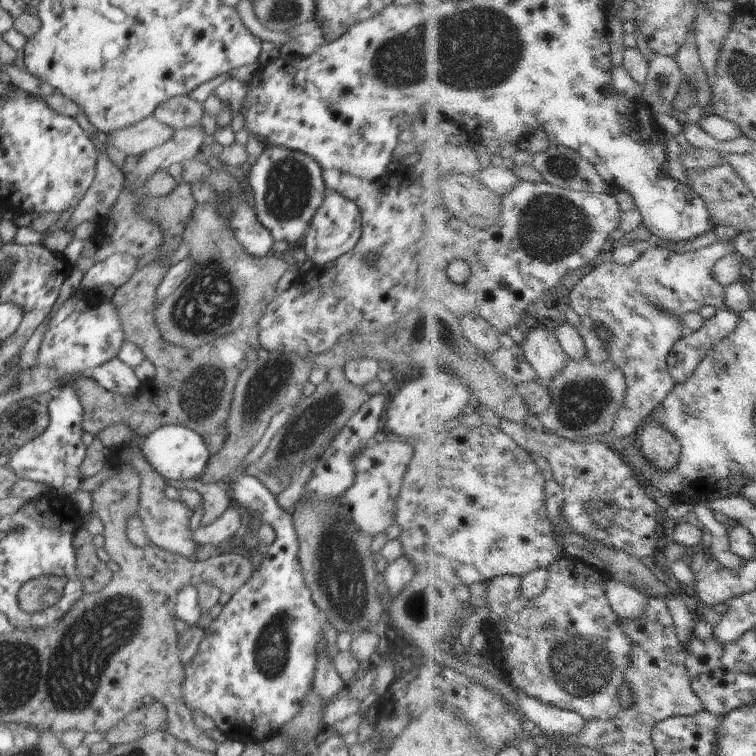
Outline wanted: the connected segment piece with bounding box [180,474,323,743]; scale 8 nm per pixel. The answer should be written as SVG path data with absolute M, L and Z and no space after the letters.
M242 474L235 478L232 482L232 495L237 503L250 510L258 513L263 522L272 526L275 530L274 542L269 546L266 556L263 558L262 564L258 568L254 568L250 578L244 583L242 588L239 588L231 599L223 606L220 615L212 622L203 623L203 627L208 627L208 630L204 630L204 637L198 646L198 651L192 658L191 662L185 668L185 675L183 676L183 683L181 690L183 692L185 703L193 710L197 709L202 714L207 714L210 718L213 718L217 722L217 726L226 734L228 738L237 738L242 742L256 741L262 743L264 739L268 739L272 735L278 734L280 726L286 724L286 722L292 720L296 714L300 711L303 705L304 696L306 692L310 690L310 687L314 686L315 678L315 660L317 659L317 644L321 642L322 626L318 622L318 608L311 597L309 586L305 583L303 572L301 571L301 564L298 560L299 542L298 537L293 527L292 514L284 512L282 508L276 502L276 496L273 496L268 489L264 487L255 477Z

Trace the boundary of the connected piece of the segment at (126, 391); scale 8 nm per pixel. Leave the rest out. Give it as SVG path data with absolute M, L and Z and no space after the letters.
M118 357L97 366L90 374L100 386L119 396L134 395L141 385L134 368Z

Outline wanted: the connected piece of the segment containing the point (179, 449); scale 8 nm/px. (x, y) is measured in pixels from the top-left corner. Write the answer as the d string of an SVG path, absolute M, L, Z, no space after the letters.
M162 425L146 436L140 448L152 468L169 480L197 478L207 467L210 458L208 446L202 436L186 425Z

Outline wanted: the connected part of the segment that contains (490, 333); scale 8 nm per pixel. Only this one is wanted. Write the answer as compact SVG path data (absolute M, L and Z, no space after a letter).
M466 313L460 316L464 336L484 352L494 352L501 346L501 332L481 314Z

